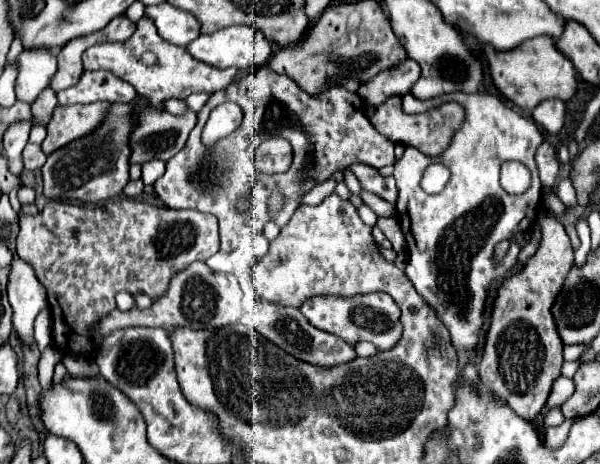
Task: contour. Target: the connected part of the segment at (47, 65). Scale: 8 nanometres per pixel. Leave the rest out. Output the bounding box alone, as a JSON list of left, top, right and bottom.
[16,48,58,104]

